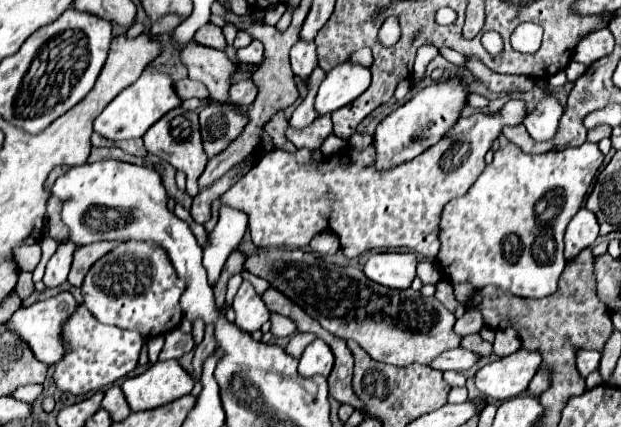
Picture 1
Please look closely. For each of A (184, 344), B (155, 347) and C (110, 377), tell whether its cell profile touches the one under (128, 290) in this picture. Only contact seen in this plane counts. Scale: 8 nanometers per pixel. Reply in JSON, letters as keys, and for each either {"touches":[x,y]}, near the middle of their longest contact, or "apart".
{"A":{"touches":[171,330]},"B":{"touches":[155,335]},"C":{"touches":[112,324]}}

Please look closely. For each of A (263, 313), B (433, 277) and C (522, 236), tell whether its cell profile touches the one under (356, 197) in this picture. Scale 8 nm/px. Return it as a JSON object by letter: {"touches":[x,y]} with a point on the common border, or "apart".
{"A":"apart","B":{"touches":[427,259]},"C":{"touches":[444,207]}}

